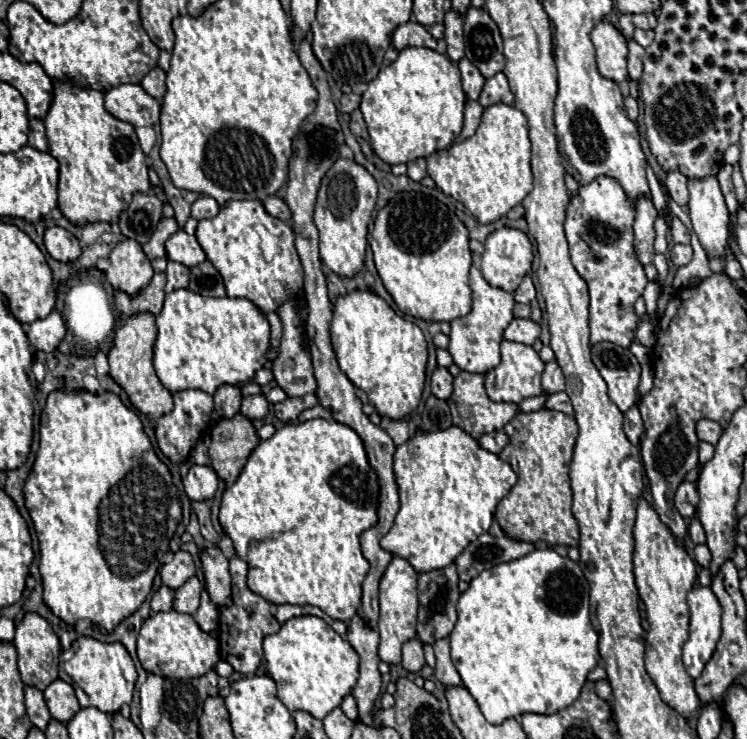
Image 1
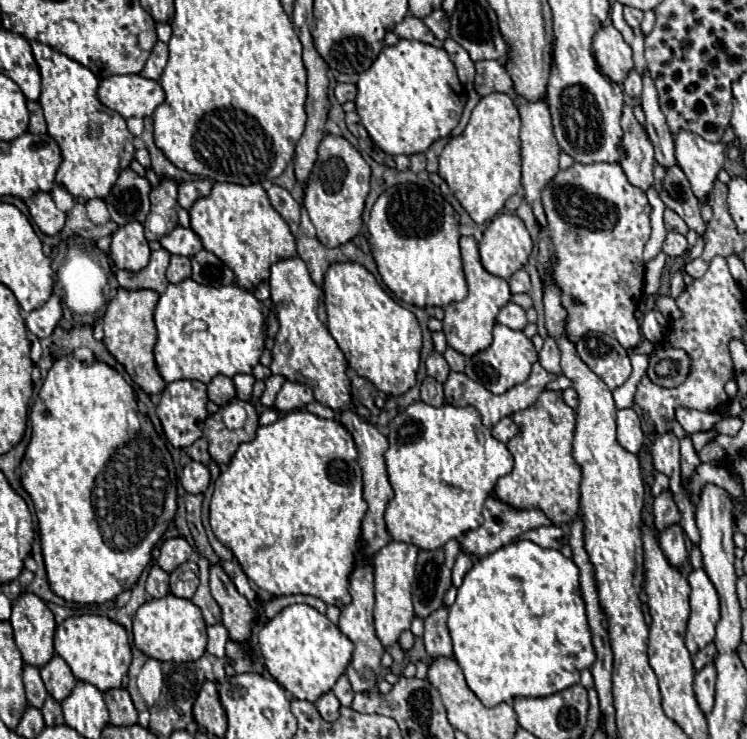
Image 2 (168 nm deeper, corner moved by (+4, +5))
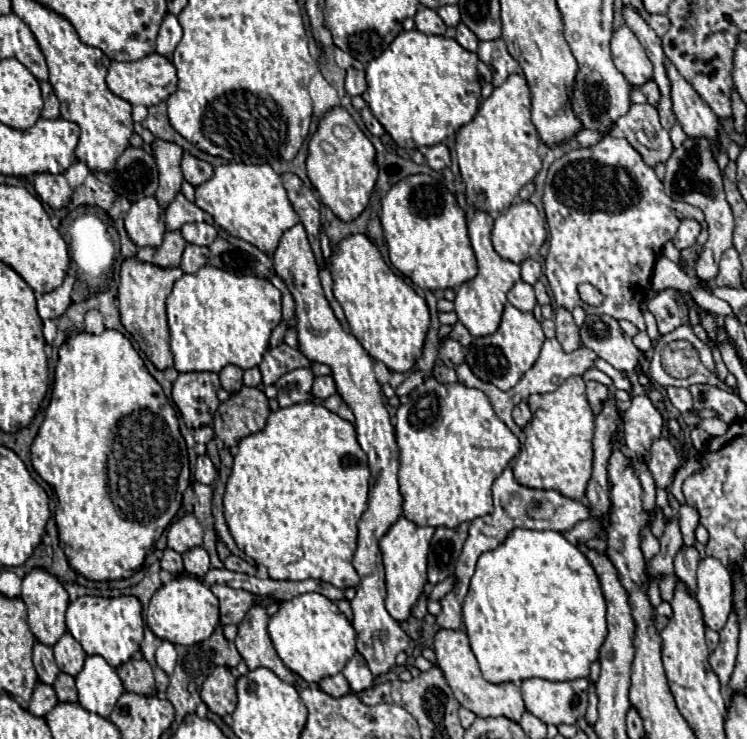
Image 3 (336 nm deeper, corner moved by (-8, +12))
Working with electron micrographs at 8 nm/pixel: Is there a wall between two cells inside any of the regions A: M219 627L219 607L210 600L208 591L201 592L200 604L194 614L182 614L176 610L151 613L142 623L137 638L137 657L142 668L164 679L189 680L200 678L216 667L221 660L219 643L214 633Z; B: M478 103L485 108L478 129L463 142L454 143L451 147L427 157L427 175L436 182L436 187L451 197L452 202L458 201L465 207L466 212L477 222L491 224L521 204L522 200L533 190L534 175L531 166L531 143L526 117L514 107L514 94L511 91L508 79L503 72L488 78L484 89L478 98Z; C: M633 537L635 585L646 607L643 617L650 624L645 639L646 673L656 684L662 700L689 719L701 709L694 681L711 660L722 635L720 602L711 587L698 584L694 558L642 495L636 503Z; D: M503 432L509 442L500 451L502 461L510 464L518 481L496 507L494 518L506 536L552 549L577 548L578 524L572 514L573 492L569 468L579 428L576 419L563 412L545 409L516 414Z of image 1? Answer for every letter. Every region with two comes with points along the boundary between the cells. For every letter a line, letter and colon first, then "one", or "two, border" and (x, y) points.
A: two, border (191, 615), (193, 621), (200, 628), (213, 634)
B: two, border (512, 105), (498, 102), (489, 105), (485, 109)
C: two, border (697, 584), (686, 595), (689, 612), (688, 636), (682, 646), (682, 662), (693, 681)
D: one

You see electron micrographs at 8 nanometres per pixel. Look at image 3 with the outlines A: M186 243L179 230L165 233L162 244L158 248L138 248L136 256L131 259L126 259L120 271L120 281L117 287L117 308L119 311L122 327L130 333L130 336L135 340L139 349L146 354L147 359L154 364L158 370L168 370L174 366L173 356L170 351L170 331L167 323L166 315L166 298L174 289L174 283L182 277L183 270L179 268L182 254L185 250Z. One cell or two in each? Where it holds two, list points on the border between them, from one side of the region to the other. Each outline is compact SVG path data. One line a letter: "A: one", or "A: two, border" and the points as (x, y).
A: two, border (134, 257), (142, 262), (152, 263), (160, 267), (178, 267)

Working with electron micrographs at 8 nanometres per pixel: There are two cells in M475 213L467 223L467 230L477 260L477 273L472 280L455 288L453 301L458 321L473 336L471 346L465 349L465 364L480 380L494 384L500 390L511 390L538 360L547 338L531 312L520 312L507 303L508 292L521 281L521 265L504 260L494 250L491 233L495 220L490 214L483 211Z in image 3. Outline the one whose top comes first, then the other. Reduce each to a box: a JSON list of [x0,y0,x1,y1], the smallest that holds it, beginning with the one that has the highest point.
[[453,211,521,338],[465,303,546,390]]

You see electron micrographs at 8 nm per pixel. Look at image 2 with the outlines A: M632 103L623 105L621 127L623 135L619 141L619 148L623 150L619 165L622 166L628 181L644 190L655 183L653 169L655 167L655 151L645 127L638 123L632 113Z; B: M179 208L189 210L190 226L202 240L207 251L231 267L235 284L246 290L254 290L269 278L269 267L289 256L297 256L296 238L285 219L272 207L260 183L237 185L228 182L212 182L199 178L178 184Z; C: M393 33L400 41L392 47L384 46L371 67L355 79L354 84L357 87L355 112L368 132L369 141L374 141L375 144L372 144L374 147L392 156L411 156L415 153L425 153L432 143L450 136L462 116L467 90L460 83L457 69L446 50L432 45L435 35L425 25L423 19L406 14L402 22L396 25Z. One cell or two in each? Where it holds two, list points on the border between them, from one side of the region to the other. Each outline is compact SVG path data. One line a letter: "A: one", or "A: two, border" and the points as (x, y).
A: one
B: two, border (213, 182), (208, 193), (200, 196), (189, 209)
C: two, border (400, 39), (415, 39), (431, 44)

